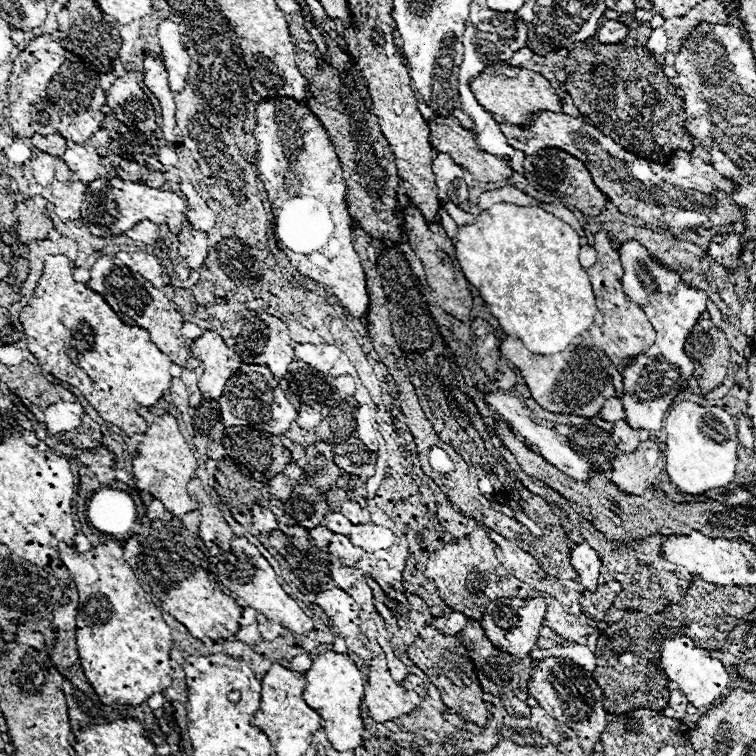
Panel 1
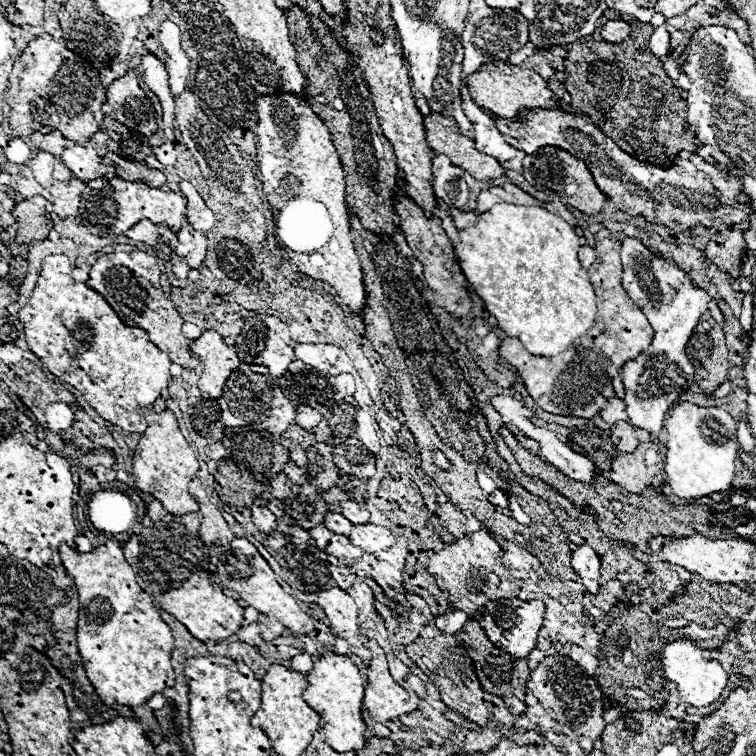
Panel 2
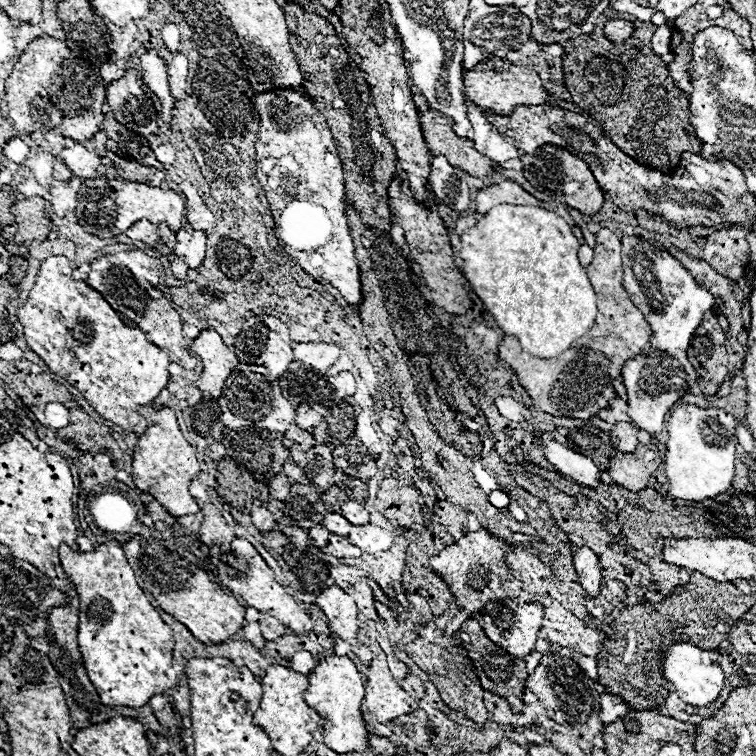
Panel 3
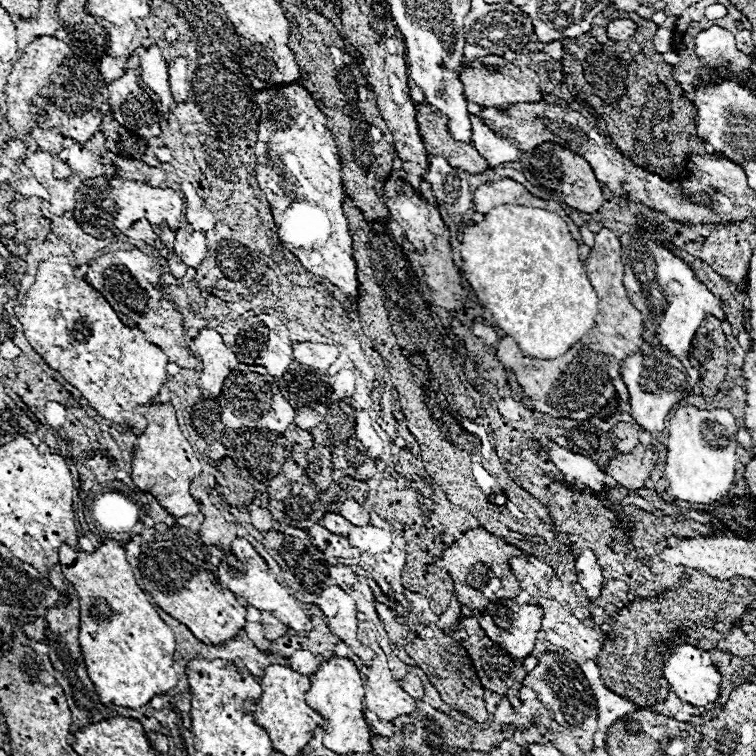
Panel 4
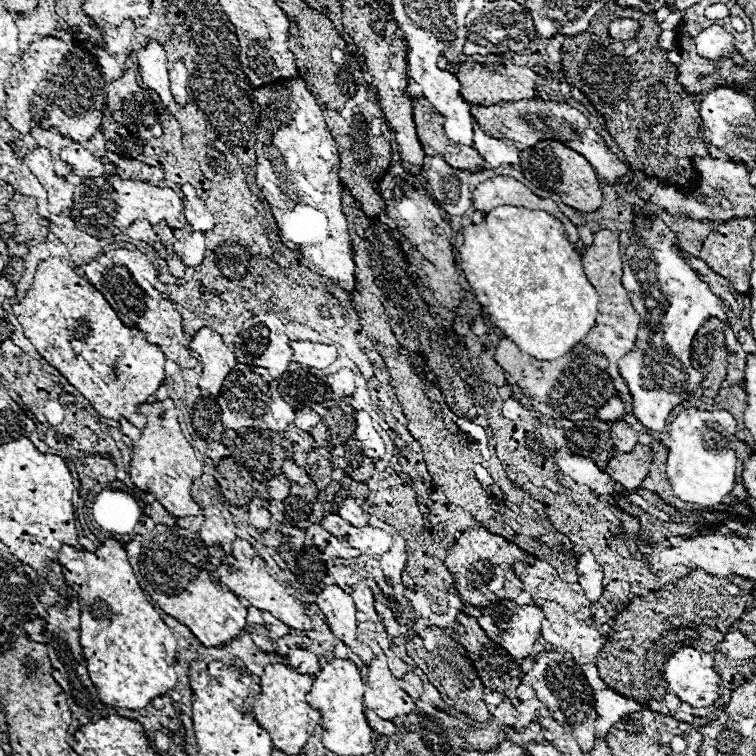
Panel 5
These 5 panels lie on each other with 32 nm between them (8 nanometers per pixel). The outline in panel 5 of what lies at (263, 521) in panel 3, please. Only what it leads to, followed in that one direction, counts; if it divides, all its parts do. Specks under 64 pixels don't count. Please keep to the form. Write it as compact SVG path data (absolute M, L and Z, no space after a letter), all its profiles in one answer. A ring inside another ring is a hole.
M248 504L248 514L250 514L250 524L258 530L268 530L272 526L272 516L266 508Z

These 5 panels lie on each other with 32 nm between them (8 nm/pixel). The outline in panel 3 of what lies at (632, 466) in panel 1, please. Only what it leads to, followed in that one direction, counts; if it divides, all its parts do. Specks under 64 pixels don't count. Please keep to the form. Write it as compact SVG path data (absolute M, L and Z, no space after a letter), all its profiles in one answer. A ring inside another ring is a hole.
M638 444L638 448L630 454L618 452L616 458L612 458L608 474L610 478L630 490L630 492L640 492L648 486L652 474L662 466L660 452L654 444Z

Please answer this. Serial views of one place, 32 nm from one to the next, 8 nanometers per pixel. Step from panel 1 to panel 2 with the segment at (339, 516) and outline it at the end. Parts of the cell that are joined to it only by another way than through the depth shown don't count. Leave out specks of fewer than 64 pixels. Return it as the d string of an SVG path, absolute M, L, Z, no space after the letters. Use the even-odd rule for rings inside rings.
M328 512L326 514L326 522L324 526L334 532L334 534L342 534L342 536L350 536L350 530L352 530L352 522L348 522L340 512Z

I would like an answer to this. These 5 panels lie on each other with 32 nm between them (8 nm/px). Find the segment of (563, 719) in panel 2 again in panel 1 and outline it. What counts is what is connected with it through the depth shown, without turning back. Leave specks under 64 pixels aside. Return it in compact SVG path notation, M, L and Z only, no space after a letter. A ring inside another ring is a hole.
M544 658L534 668L530 682L530 694L538 700L538 704L548 712L548 716L556 718L558 722L572 728L580 740L584 754L592 754L594 744L600 742L600 734L606 728L606 710L604 710L604 696L600 686L594 682L592 676L586 676L580 666L566 658Z

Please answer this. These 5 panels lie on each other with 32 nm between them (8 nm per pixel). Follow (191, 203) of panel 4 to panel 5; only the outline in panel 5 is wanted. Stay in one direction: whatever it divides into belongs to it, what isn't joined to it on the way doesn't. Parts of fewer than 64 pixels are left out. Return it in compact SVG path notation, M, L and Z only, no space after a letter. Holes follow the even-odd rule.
M190 184L182 186L185 210L183 214L194 231L206 232L214 227L214 218L206 209L196 190Z

